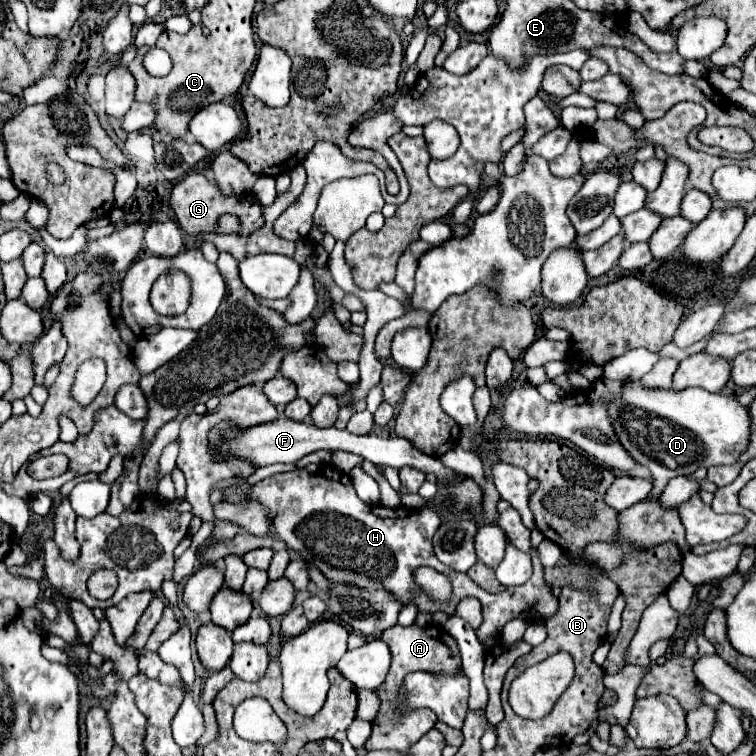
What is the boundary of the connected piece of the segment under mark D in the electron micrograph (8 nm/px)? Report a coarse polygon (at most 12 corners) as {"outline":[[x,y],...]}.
{"outline":[[627,382],[607,404],[653,492],[733,464],[749,414],[733,396]]}

